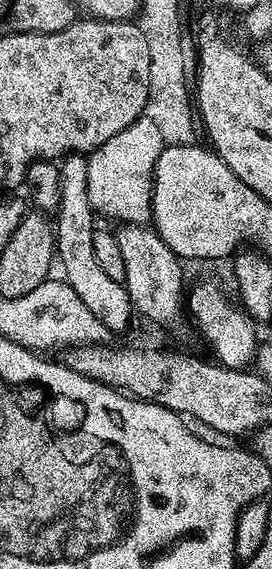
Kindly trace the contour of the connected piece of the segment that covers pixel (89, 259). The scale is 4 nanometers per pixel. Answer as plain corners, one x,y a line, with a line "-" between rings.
74,152
67,155
59,165
60,167
60,202
59,208
56,211
54,218
54,229
56,231
56,248
57,257
62,262
64,270
63,277
72,288
74,292
78,293
78,298
82,300
86,308
94,316
98,316
99,320
107,329
116,334
127,328
131,318
134,318
134,311
132,309
132,301
130,300
129,292
125,288
123,282
114,280
113,277
106,275
102,269
102,264
99,264
97,256
94,254
93,246
93,232
96,229
96,213
93,206
90,204
89,184
87,181
88,159
81,153

